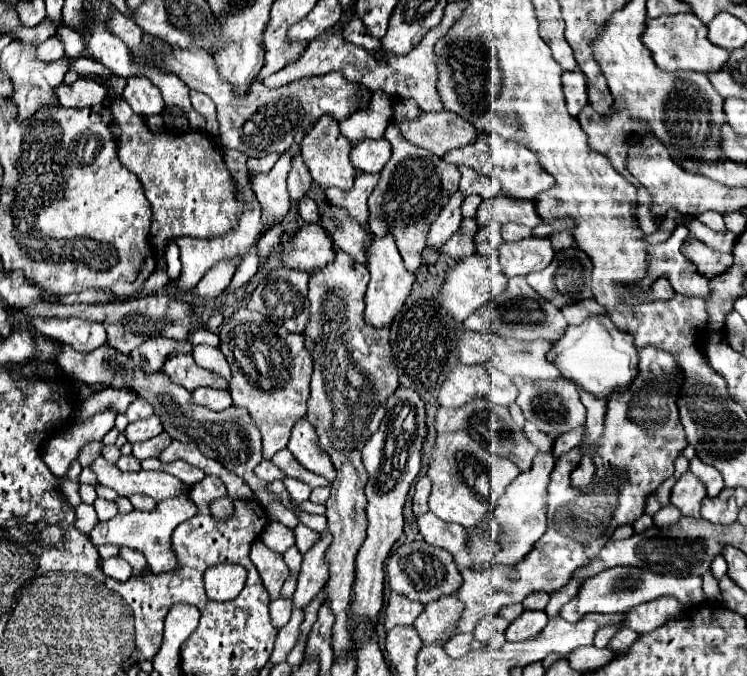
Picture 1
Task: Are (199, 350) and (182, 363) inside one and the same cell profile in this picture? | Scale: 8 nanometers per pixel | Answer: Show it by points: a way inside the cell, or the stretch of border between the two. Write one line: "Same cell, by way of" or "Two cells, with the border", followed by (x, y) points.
Two cells, with the border (191, 353), (194, 361), (200, 367), (214, 371), (214, 373), (221, 375), (229, 382)

